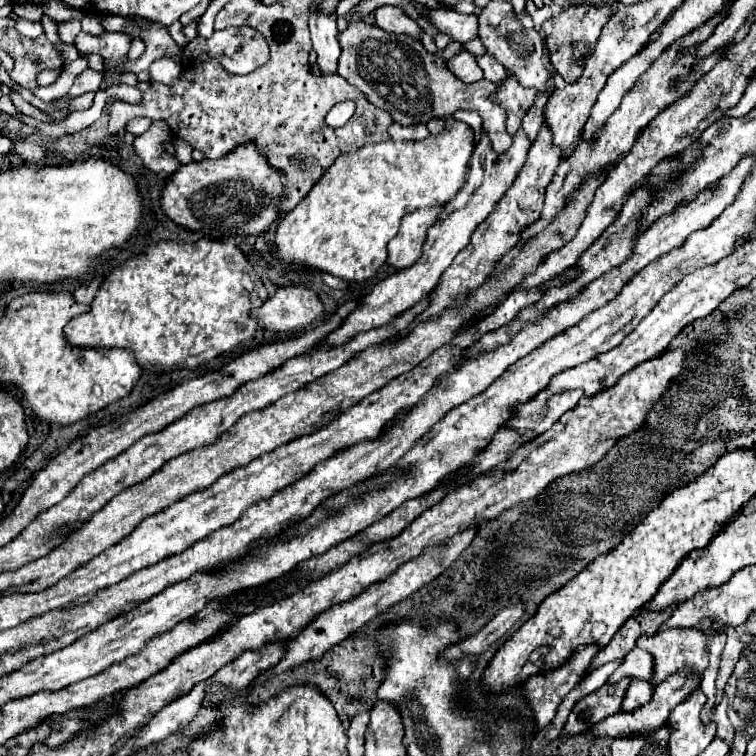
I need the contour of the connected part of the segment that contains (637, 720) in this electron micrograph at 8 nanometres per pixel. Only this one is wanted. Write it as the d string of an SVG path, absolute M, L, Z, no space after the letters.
M689 668L687 670L679 670L677 674L665 678L661 684L655 686L655 694L653 694L653 698L651 698L649 704L645 704L645 706L641 706L641 708L637 708L633 712L627 712L627 714L625 712L617 712L617 714L605 718L605 722L599 722L593 728L593 734L595 736L603 736L603 738L605 736L619 738L619 736L639 736L639 734L647 734L651 730L657 730L657 728L661 728L667 722L669 712L679 702L683 702L693 690L699 688L699 682L701 682L701 678L697 678L697 674L693 674L693 670L689 670Z

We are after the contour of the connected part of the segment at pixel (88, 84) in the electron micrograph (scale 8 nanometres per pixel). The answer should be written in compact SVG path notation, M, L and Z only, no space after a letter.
M88 67L75 78L71 89L65 97L74 99L88 92L97 92L106 75L107 73L100 73Z

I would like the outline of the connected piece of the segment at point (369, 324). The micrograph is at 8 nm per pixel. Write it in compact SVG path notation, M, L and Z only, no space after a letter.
M519 128L511 138L513 138L513 144L509 146L509 150L495 152L489 136L483 132L483 136L481 136L481 140L475 146L475 152L471 156L469 172L465 174L465 184L443 206L443 212L437 216L435 224L429 228L427 240L423 244L421 258L411 268L399 270L399 272L391 274L389 278L385 278L383 282L379 282L373 288L373 292L363 300L363 304L357 306L345 318L345 322L337 330L333 330L327 338L323 338L317 346L321 346L321 344L329 344L329 346L341 344L341 342L351 340L353 334L359 334L359 332L365 332L365 330L371 330L371 328L377 328L377 326L385 326L397 314L409 310L409 306L419 302L423 296L427 296L437 286L441 274L447 270L447 266L453 262L453 258L469 244L473 230L489 216L489 210L493 210L493 206L499 202L501 194L505 194L505 190L509 188L509 182L513 182L513 174L517 174L517 170L523 166L527 152L531 148L531 140L523 132L523 128Z

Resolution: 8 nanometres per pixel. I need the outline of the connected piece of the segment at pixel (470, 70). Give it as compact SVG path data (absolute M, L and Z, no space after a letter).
M461 50L459 54L451 56L449 60L445 60L447 68L457 76L461 78L463 82L475 82L475 80L481 80L483 74L481 74L481 68L477 66L475 62L475 56L469 54L467 50Z

